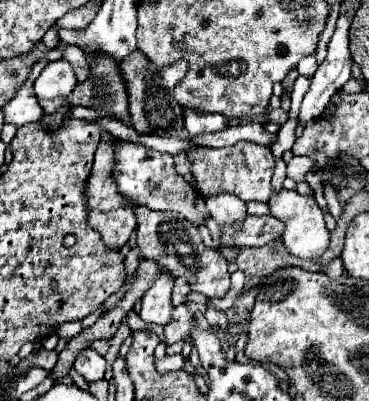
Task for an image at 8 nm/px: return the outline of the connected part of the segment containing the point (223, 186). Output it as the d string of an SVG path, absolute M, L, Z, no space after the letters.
M238 141L232 147L196 149L196 151L188 151L186 155L188 155L188 161L192 163L190 173L196 181L196 189L204 197L214 197L218 193L232 193L246 203L248 201L266 203L272 195L270 179L272 179L272 171L274 171L274 157L266 145Z

